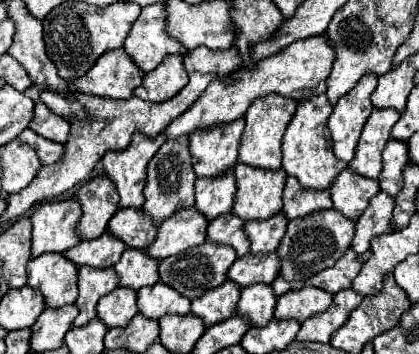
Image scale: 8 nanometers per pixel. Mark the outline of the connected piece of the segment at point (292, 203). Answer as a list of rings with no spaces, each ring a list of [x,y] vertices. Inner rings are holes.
[[[294,177],[286,179],[282,211],[288,219],[306,217],[320,209],[332,209],[332,199],[328,189],[324,189],[324,193],[316,193],[316,189],[304,189]]]

